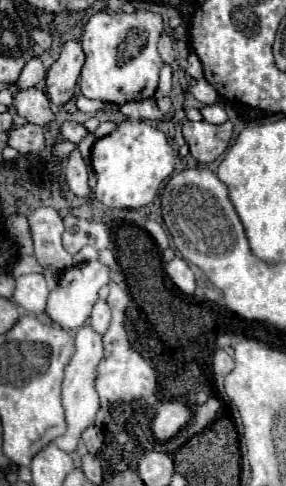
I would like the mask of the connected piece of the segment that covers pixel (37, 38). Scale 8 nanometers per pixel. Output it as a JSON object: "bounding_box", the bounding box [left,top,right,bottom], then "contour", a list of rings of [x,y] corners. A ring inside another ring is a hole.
{"bounding_box":[32,30,54,52],"contour":[[[34,30],[34,32],[32,32],[32,38],[34,38],[34,42],[36,42],[42,50],[48,52],[48,50],[52,48],[52,42],[54,42],[54,40],[52,40],[52,36],[46,34],[44,30]]]}

